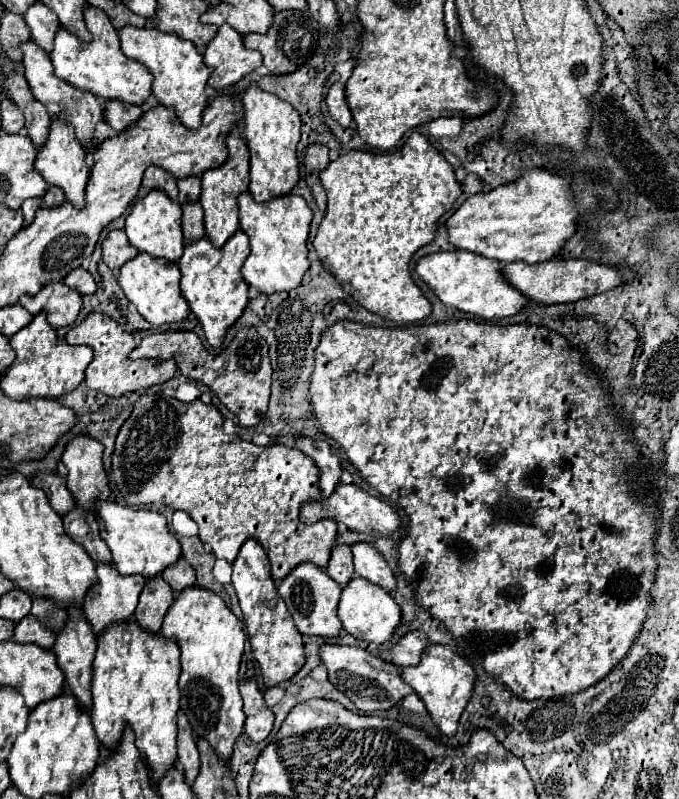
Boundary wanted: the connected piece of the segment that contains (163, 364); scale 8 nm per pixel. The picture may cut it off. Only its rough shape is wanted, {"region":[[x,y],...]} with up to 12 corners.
{"region":[[90,312],[66,332],[88,344],[86,384],[122,396],[170,380],[174,360],[130,360],[134,338]]}

